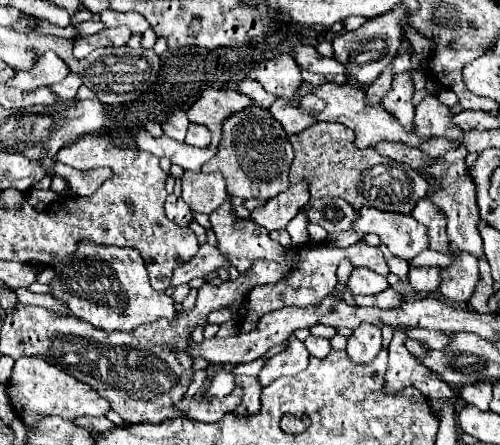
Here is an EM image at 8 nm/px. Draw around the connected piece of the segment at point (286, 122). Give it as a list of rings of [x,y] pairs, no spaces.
[[[309,94],[307,100],[303,100],[303,104],[297,108],[291,102],[279,98],[269,112],[275,116],[275,120],[281,122],[281,126],[287,130],[287,134],[297,134],[303,132],[307,126],[311,126],[315,122],[313,114],[319,114],[319,110],[323,108],[323,100]]]

